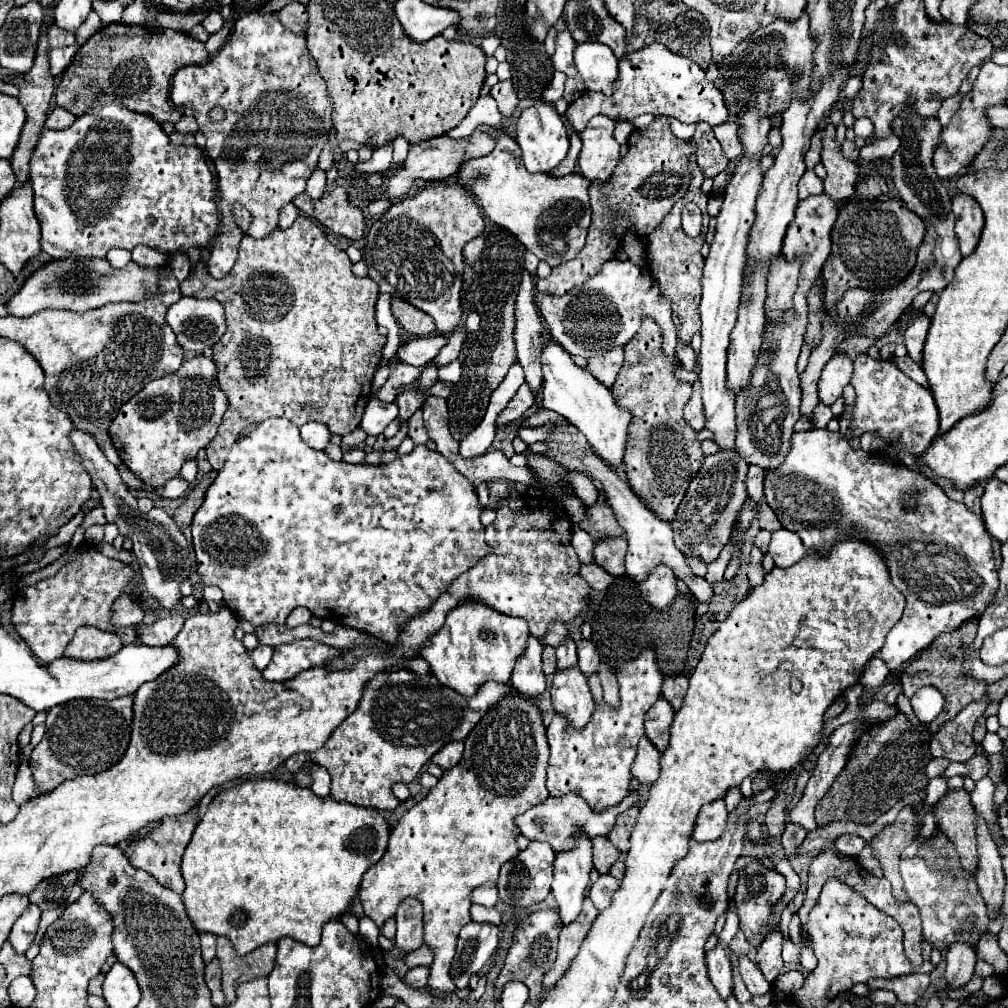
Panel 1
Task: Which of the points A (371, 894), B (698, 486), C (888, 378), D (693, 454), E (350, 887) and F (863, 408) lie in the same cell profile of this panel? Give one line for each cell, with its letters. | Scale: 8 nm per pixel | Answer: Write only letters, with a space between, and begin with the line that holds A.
A
B
C F
D
E

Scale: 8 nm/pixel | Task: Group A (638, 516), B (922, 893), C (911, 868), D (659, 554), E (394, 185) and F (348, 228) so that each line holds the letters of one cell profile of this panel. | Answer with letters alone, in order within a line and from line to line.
A D
B C
E
F

